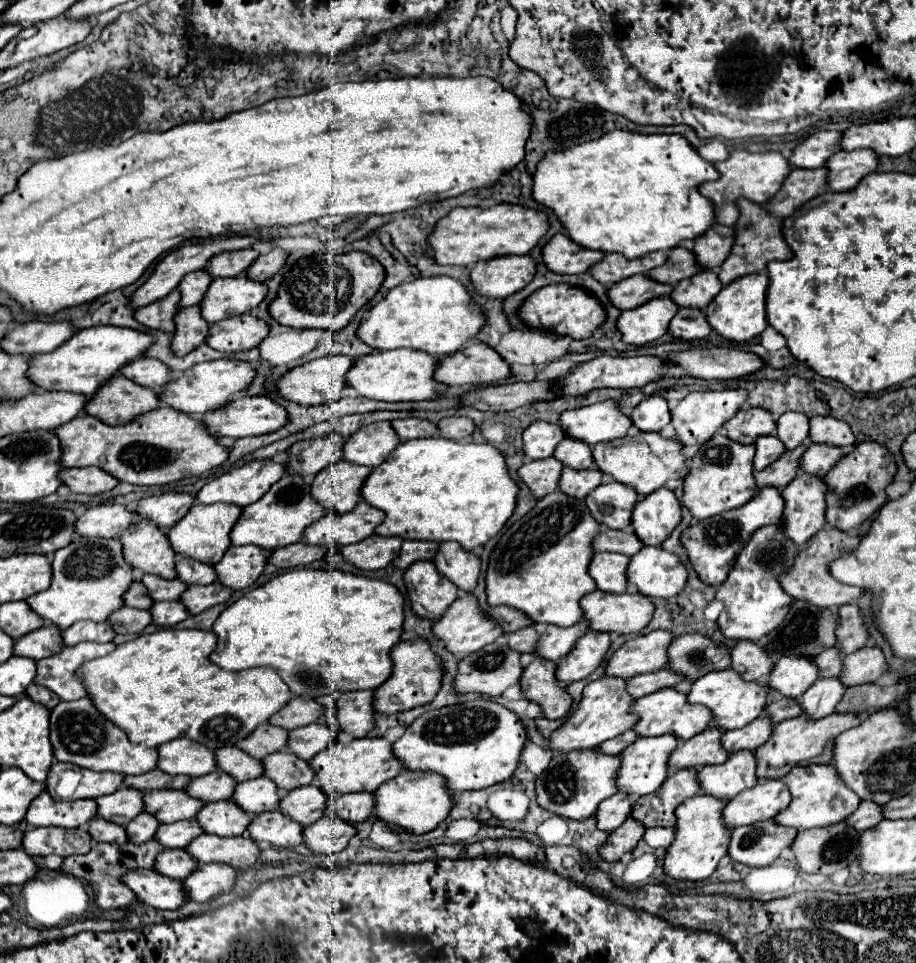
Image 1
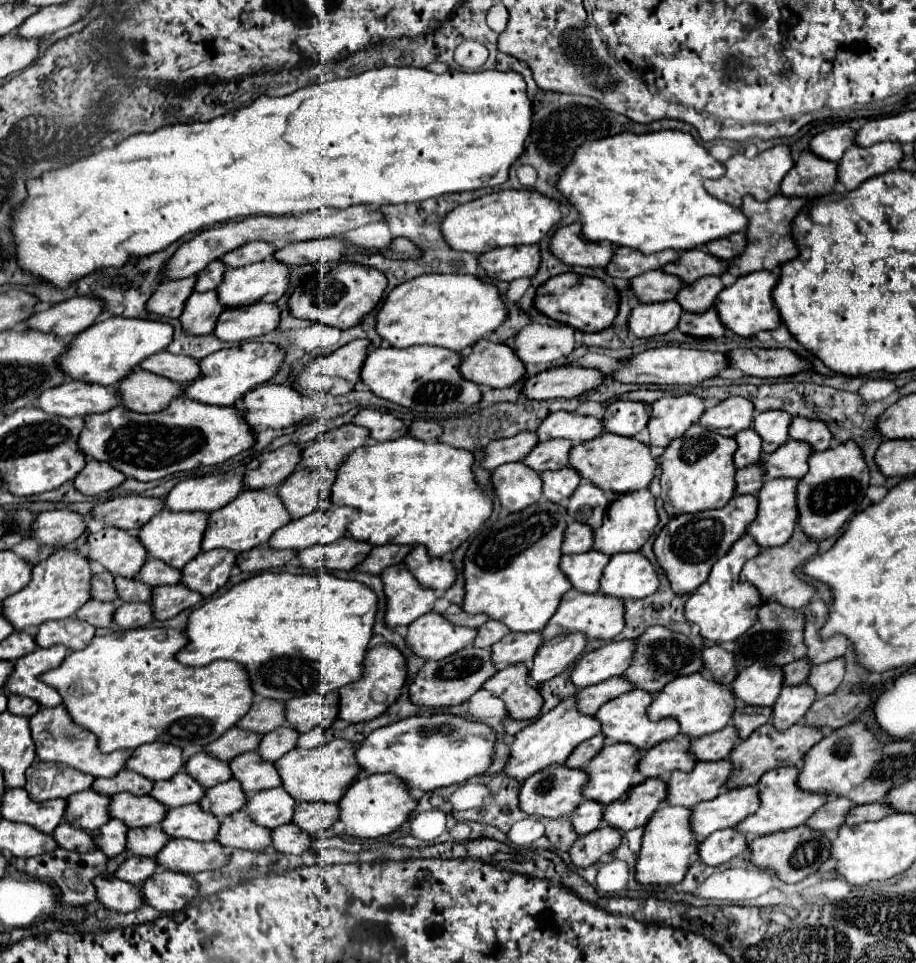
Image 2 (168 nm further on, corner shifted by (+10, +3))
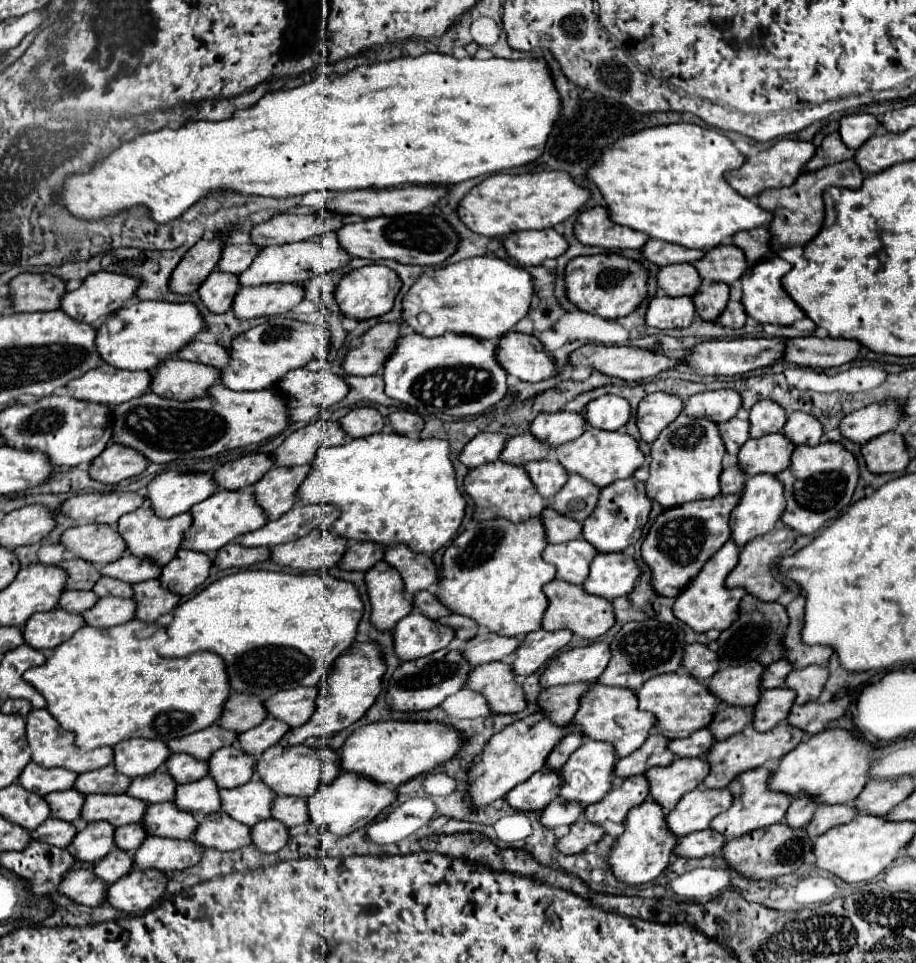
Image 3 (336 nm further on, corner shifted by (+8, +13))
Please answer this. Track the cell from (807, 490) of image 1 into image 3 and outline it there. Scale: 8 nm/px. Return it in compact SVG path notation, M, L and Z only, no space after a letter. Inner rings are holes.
M760 473L760 475L750 477L746 481L746 487L744 487L744 497L740 499L738 507L732 511L732 519L730 519L732 539L742 547L744 543L752 541L754 537L770 533L776 527L776 523L782 519L784 509L786 509L784 485L780 483L780 479L776 475Z

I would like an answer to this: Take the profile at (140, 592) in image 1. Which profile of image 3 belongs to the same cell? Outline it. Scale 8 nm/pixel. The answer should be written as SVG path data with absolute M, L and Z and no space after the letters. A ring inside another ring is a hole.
M72 559L72 561L62 561L60 563L70 579L68 579L68 589L92 589L94 583L102 577L102 573L98 571L96 565L90 565L84 559Z

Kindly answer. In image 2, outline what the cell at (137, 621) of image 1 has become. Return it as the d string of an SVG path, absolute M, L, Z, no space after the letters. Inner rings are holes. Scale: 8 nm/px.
M90 599L86 605L80 607L76 617L80 621L88 621L94 627L112 627L114 625L114 605L112 603L100 603L96 599Z

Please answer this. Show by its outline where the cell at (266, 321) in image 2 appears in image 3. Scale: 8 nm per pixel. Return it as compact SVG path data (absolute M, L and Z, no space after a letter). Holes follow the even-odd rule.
M272 283L258 287L240 287L232 301L232 311L238 319L272 317L290 311L304 297L302 285Z

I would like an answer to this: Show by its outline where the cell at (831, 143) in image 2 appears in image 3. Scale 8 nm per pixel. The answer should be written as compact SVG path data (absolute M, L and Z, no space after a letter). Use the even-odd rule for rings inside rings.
M846 115L840 119L840 137L848 149L858 149L880 129L880 121L872 115Z

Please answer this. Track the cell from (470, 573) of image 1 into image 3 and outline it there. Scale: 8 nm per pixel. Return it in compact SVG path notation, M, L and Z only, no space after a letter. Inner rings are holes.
M394 545L386 549L384 561L400 571L406 595L416 595L422 589L438 583L438 567L432 557L412 551L408 545Z

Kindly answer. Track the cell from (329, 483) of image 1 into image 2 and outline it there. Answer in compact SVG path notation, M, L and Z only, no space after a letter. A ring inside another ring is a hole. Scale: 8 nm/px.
M298 467L284 483L276 489L290 519L300 519L318 509L326 509L328 491L334 483L336 473L328 469L302 469Z

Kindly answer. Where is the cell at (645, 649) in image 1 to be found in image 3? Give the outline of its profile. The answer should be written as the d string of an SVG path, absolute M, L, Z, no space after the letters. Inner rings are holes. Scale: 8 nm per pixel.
M596 641L584 647L574 647L558 657L554 657L540 683L544 687L576 683L576 681L596 681L610 661L610 645L604 641Z

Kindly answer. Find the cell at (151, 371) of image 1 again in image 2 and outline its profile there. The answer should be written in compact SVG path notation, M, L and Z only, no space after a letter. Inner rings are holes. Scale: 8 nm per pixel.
M162 351L162 353L148 357L148 361L144 361L140 367L146 371L164 375L172 381L184 383L184 385L192 383L200 375L200 361L198 359L188 357L188 355L174 355L170 351Z

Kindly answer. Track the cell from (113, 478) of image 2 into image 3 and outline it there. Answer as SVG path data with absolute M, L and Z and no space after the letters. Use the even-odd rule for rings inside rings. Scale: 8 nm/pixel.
M110 443L92 463L90 463L90 477L100 483L120 483L124 479L136 477L146 469L146 459L142 455L130 451L128 447Z

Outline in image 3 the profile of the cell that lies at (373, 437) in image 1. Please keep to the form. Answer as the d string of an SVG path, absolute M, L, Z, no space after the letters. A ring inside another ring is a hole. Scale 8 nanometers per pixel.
M316 421L294 431L276 451L276 465L310 465L322 447L336 447L346 441L348 433L340 421Z

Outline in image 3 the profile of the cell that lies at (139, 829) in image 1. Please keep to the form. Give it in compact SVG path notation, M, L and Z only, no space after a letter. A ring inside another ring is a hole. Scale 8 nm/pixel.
M98 821L98 823L88 823L74 841L70 843L68 851L78 859L78 861L98 861L106 857L114 847L114 825Z

